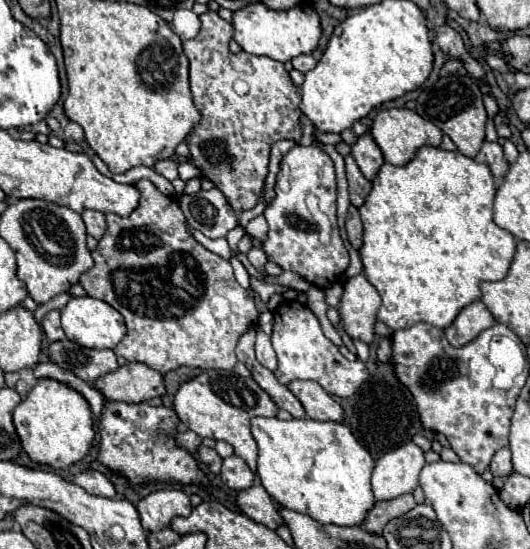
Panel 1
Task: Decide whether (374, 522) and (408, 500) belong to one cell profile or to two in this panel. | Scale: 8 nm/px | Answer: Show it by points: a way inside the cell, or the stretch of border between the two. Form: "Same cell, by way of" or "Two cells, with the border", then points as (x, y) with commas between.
Same cell, by way of (391, 510)

